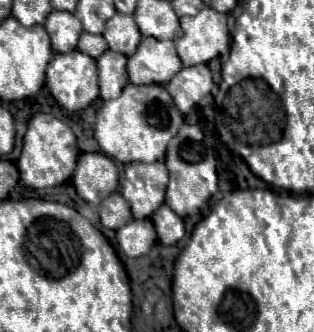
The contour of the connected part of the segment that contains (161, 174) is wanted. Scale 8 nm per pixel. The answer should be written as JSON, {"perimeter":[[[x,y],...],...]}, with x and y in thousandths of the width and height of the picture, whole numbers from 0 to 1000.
{"perimeter":[[[417,488],[398,500],[385,584],[417,614],[430,657],[475,657],[519,614],[532,548],[538,530],[519,488]]]}

